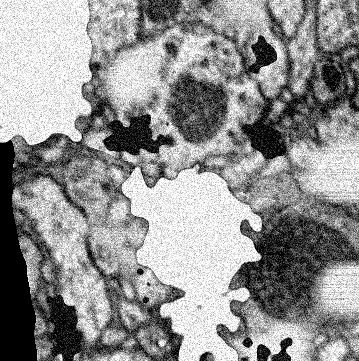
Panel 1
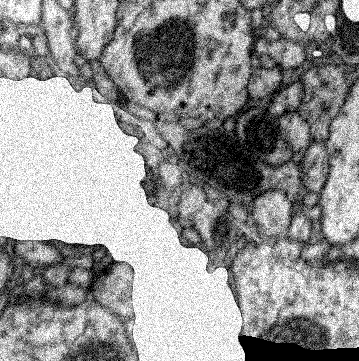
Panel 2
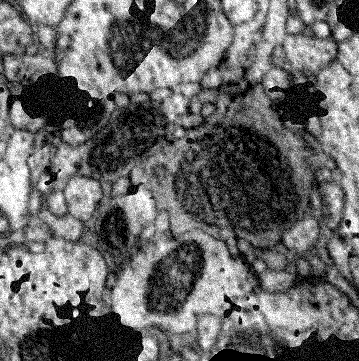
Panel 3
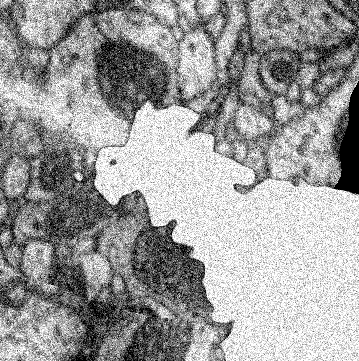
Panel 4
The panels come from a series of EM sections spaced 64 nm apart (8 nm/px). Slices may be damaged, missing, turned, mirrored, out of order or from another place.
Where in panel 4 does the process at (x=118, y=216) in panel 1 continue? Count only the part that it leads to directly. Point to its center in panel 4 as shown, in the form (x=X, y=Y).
(x=17, y=173)

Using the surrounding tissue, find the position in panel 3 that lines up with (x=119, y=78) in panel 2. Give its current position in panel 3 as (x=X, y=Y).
(x=224, y=45)

